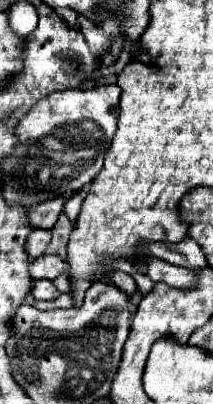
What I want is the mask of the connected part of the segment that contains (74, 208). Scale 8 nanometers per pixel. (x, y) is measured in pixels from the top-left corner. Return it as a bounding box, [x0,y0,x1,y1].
[64,191,84,221]

